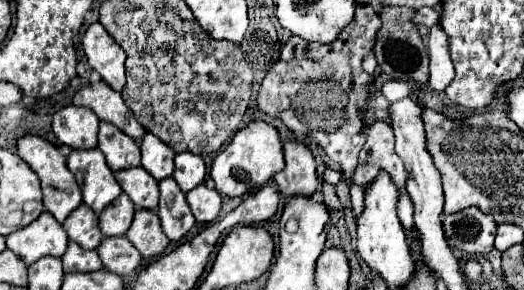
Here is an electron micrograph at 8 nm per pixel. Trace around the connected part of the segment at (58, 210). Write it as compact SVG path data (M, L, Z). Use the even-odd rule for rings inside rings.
M26 134L18 140L18 156L38 174L40 184L42 184L42 192L44 192L44 208L58 220L64 222L68 218L68 214L80 206L82 202L82 194L80 194L80 186L74 180L74 174L68 170L66 166L66 158L58 152L58 148L54 144L50 144L48 140L40 138L40 136L32 136Z

